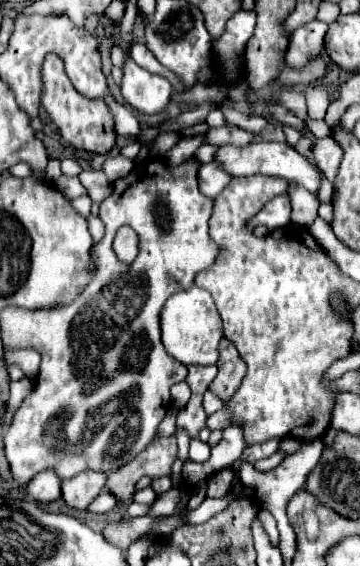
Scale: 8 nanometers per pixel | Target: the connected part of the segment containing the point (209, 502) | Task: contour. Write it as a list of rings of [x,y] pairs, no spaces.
[[[230,493],[230,495],[224,497],[224,499],[204,499],[198,509],[188,511],[188,515],[184,517],[184,523],[186,523],[186,525],[200,525],[200,523],[206,523],[218,509],[226,509],[226,505],[228,505],[234,497],[236,497],[236,495]]]

